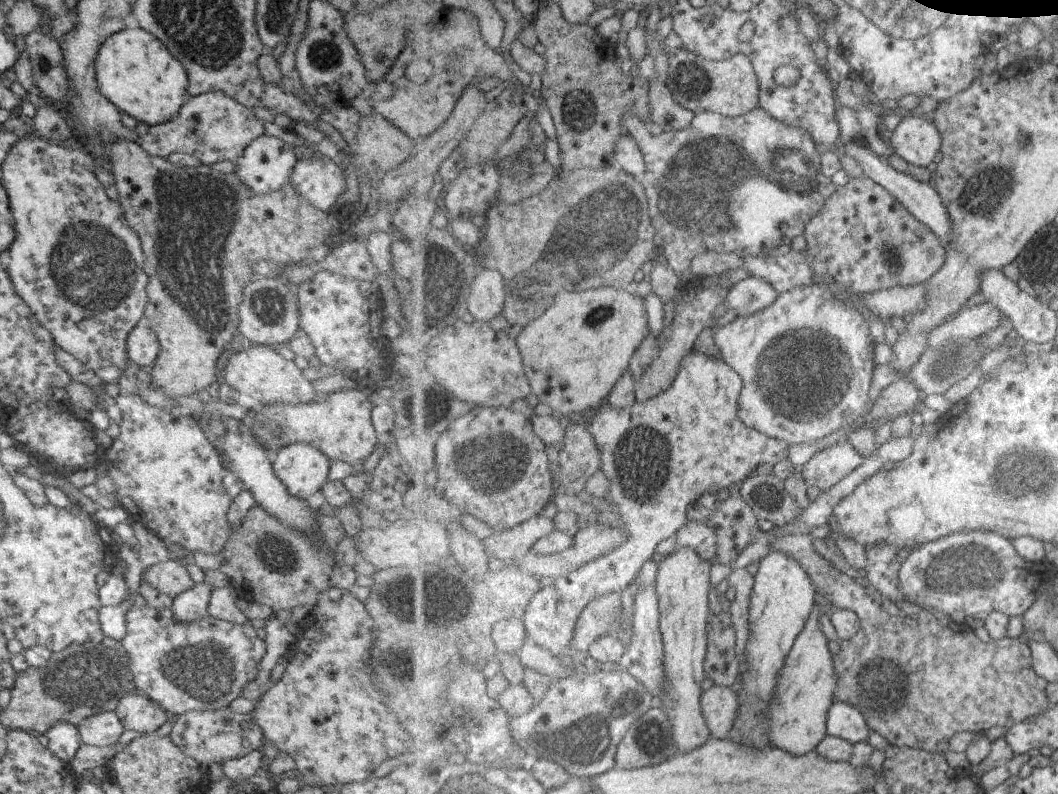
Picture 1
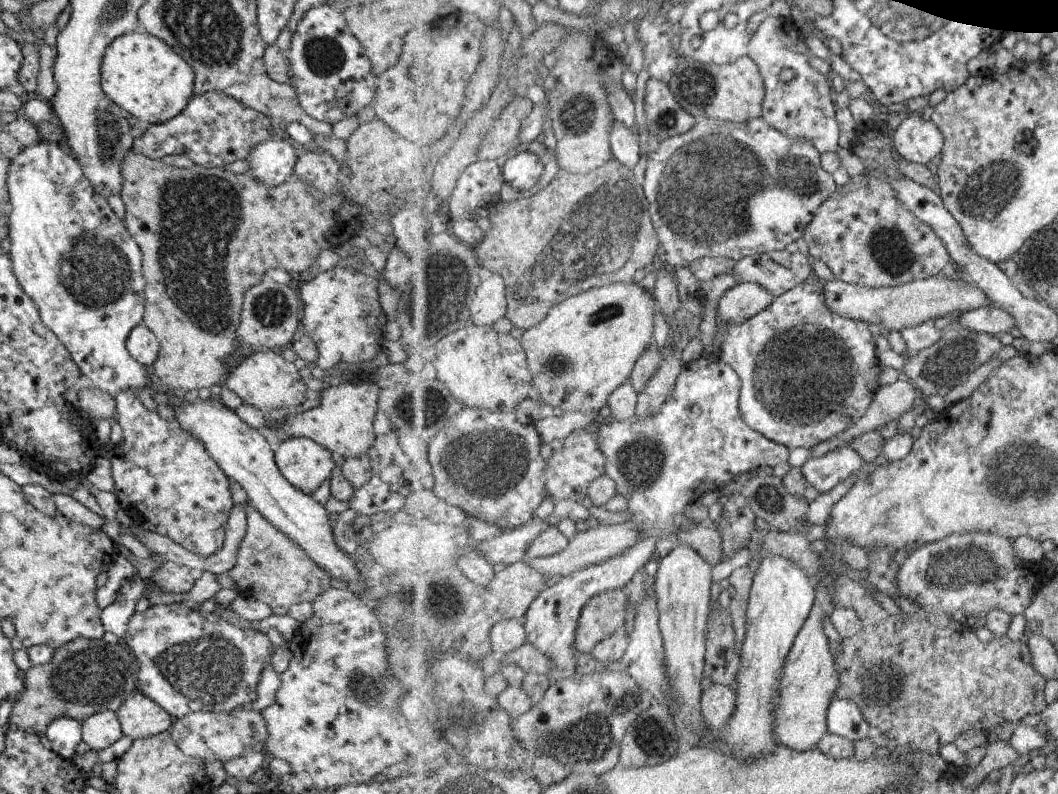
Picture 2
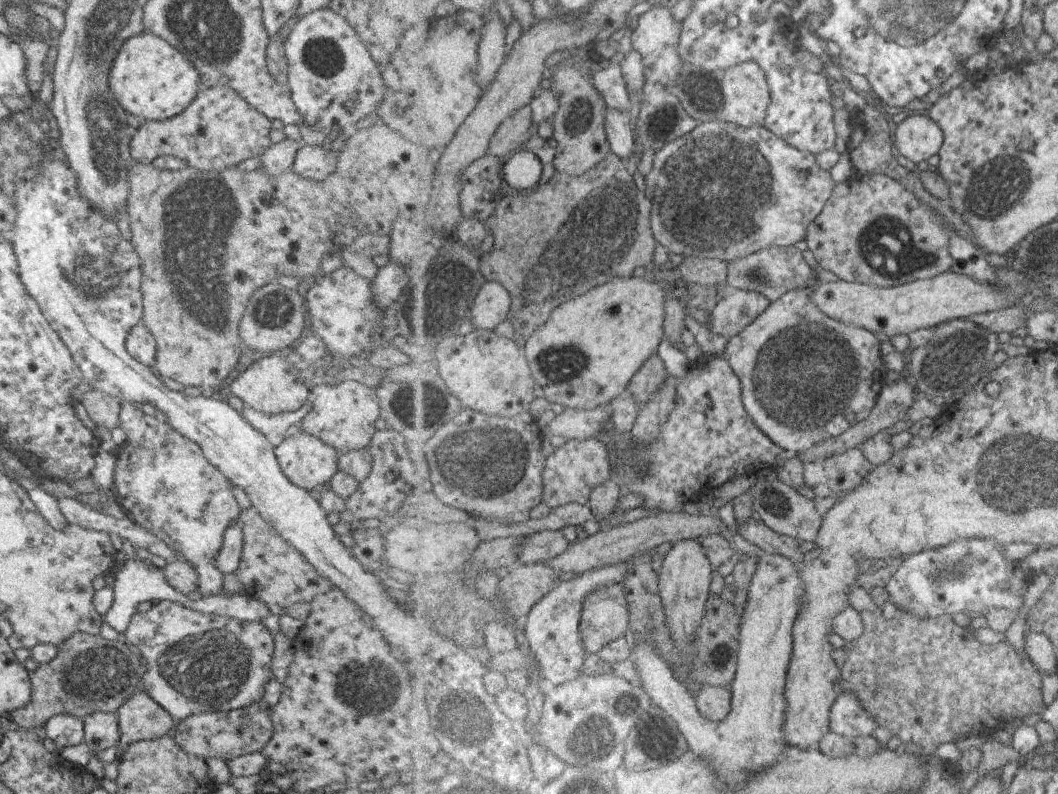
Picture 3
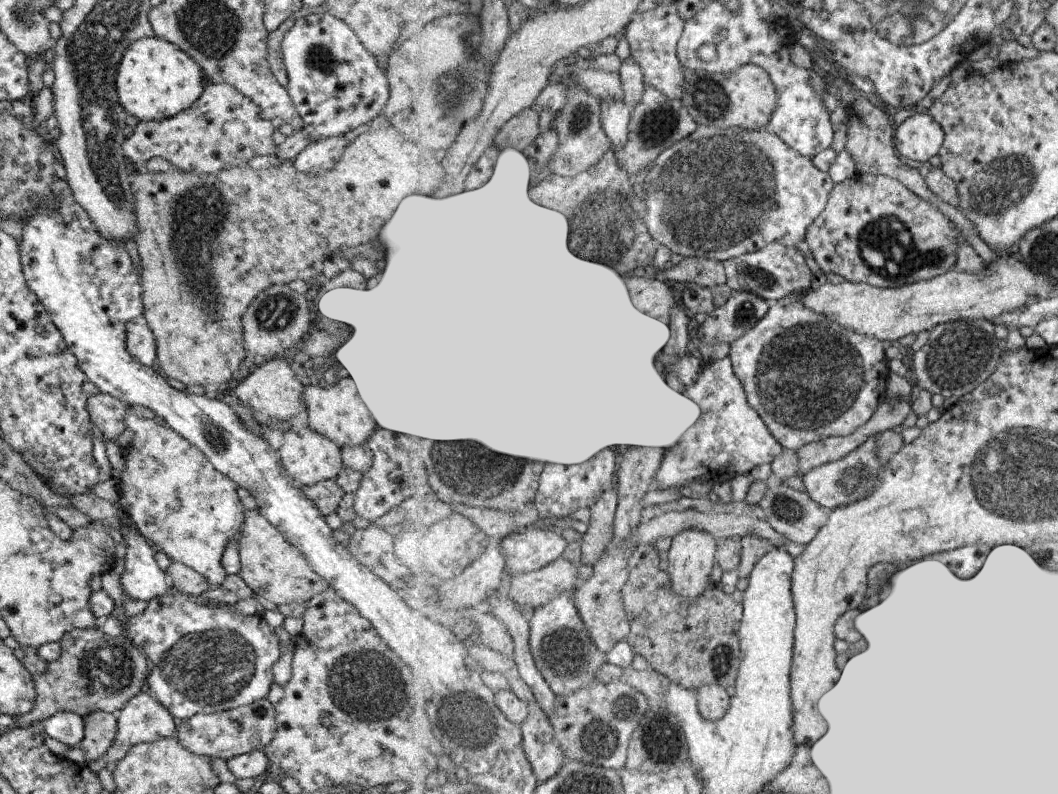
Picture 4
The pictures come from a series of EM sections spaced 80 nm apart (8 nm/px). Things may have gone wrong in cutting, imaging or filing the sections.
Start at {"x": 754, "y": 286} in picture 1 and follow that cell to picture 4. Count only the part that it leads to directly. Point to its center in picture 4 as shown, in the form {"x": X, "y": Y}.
{"x": 732, "y": 322}

